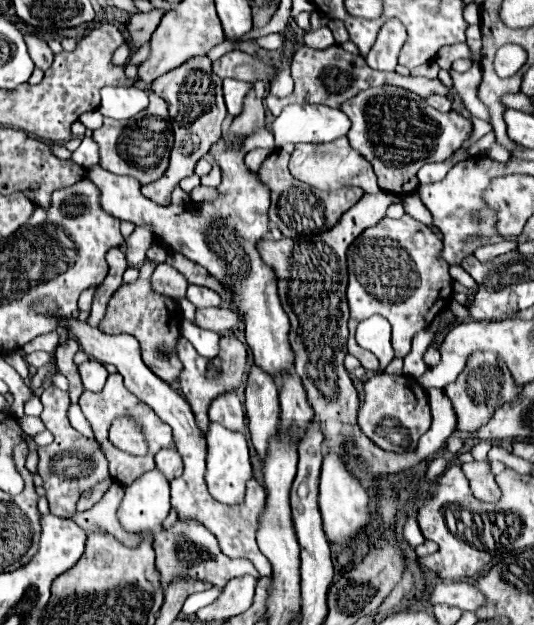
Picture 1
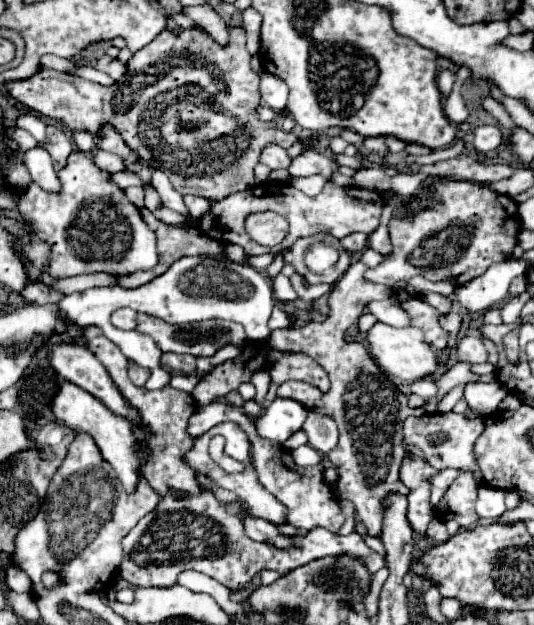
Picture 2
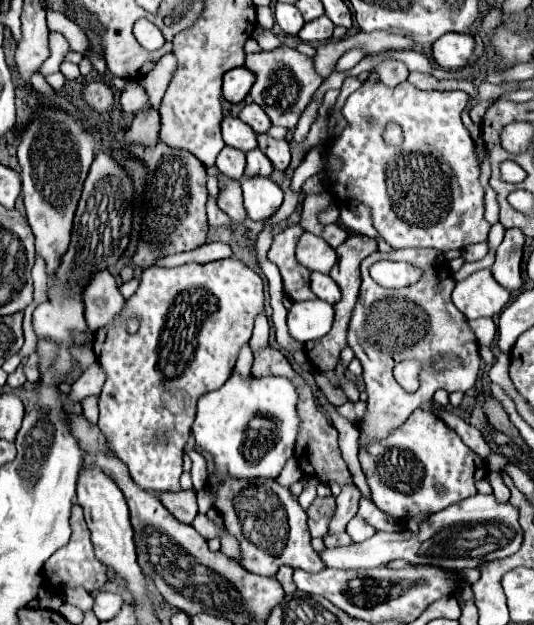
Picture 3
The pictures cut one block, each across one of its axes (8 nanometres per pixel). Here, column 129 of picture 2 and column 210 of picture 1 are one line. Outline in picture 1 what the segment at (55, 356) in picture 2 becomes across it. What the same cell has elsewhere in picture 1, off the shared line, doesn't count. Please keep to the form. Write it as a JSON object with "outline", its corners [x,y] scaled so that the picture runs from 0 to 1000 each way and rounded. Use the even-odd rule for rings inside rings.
{"outline":[[[423,627],[401,637],[390,653],[390,666],[397,675],[412,675],[431,688],[446,688],[446,691],[457,688],[457,659],[438,627]]]}

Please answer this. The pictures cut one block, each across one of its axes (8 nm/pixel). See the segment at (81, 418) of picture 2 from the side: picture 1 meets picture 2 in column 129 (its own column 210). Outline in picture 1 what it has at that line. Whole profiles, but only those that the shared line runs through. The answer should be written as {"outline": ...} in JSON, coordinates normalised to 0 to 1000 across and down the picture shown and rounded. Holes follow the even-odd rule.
{"outline":[[[408,675],[390,678],[386,691],[386,707],[390,707],[390,726],[386,726],[386,774],[397,794],[408,803],[419,806],[446,806],[457,797],[461,787],[461,771],[472,762],[472,746],[468,746],[468,730],[464,730],[464,710],[453,691],[438,691],[419,685]]]}

